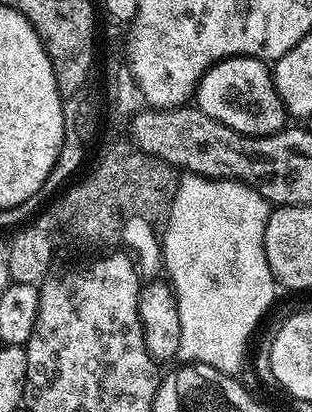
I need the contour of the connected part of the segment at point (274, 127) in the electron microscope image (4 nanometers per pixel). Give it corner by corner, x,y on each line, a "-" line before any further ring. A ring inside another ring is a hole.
227,57
212,65
200,79
193,101
205,115
233,127
233,131
246,137
268,137
279,132
289,121
272,70
258,57

